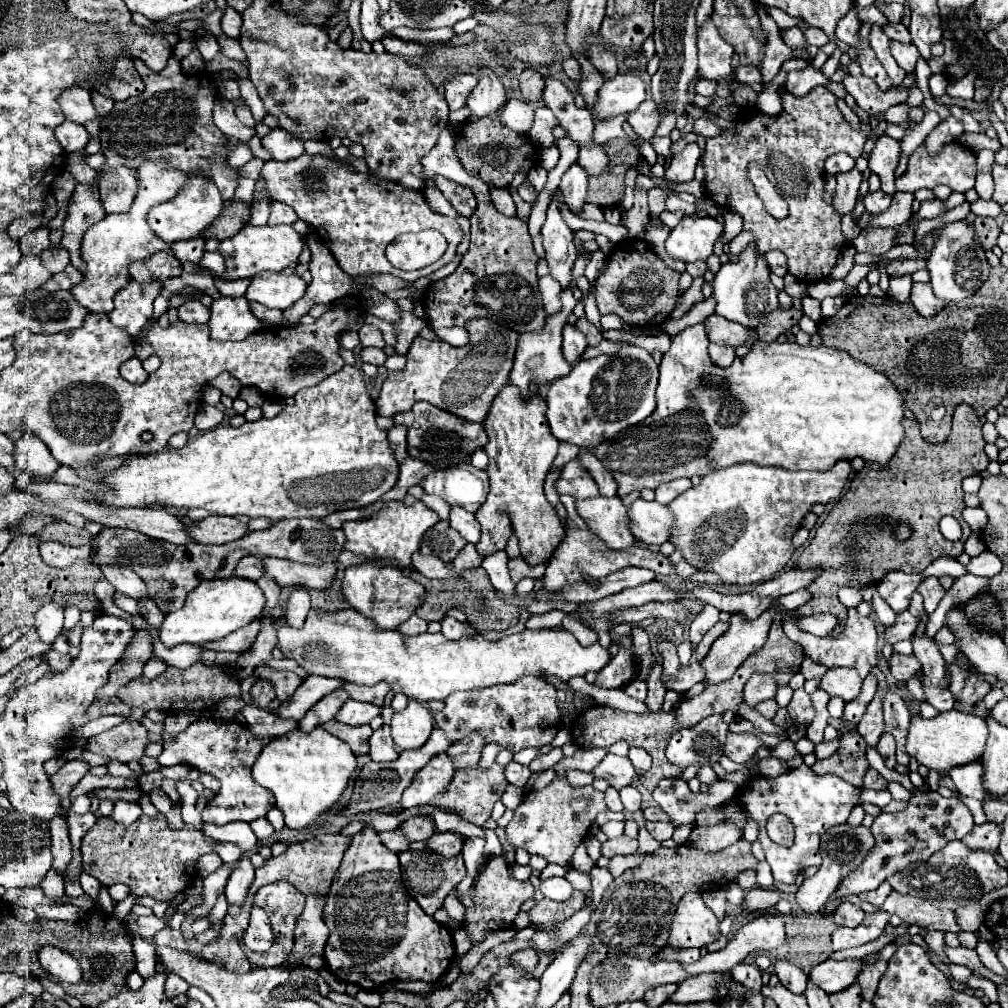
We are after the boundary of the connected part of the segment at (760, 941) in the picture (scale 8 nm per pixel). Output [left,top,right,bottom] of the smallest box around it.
[682,914,786,976]

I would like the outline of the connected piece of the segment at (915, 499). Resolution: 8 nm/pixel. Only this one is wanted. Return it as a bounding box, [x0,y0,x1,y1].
[792,404,990,636]

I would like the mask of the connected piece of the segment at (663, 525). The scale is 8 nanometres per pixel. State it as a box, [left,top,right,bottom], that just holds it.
[628,498,672,546]

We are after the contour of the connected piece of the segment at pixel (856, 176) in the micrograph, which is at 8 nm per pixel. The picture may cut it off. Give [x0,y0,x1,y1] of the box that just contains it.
[834,168,862,216]

